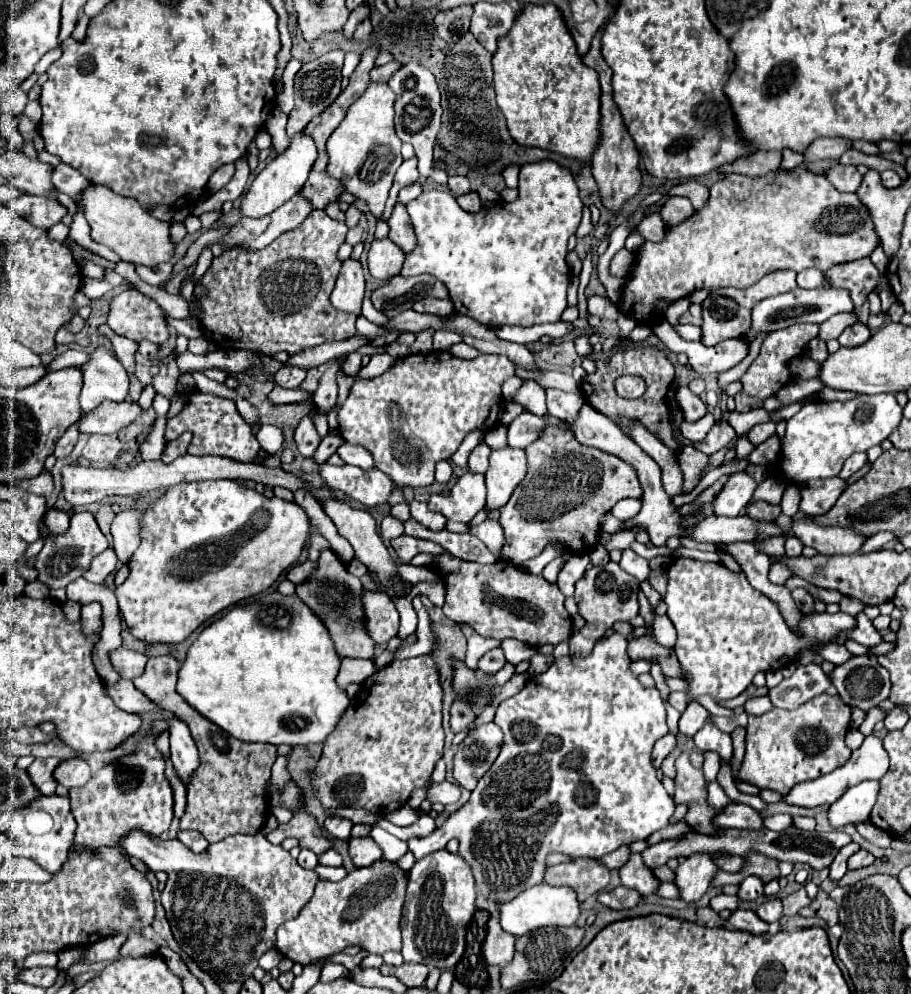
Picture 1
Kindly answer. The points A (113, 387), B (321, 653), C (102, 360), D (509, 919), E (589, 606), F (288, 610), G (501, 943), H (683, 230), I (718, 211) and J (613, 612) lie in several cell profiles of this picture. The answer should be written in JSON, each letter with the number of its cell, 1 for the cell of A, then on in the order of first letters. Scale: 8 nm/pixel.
{"A":1,"B":2,"C":1,"D":3,"E":4,"F":2,"G":5,"H":6,"I":6,"J":4}

